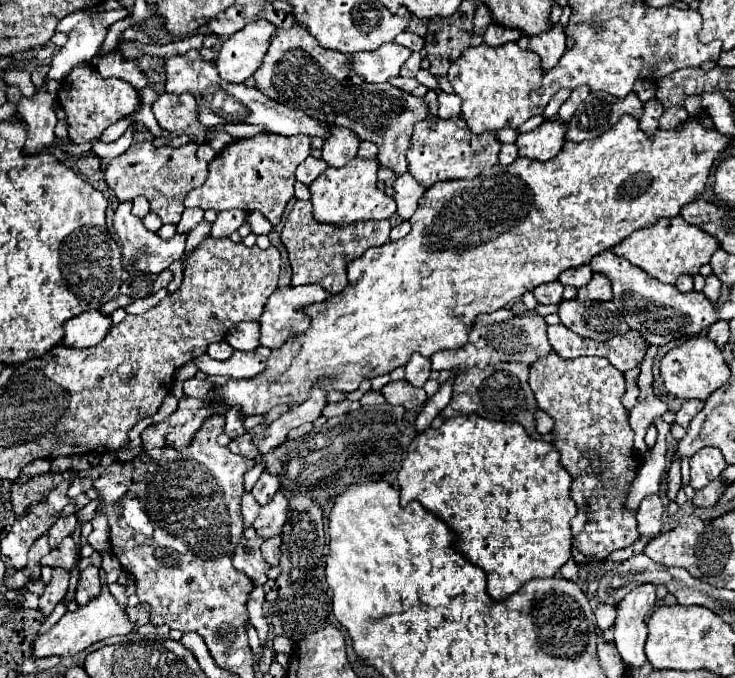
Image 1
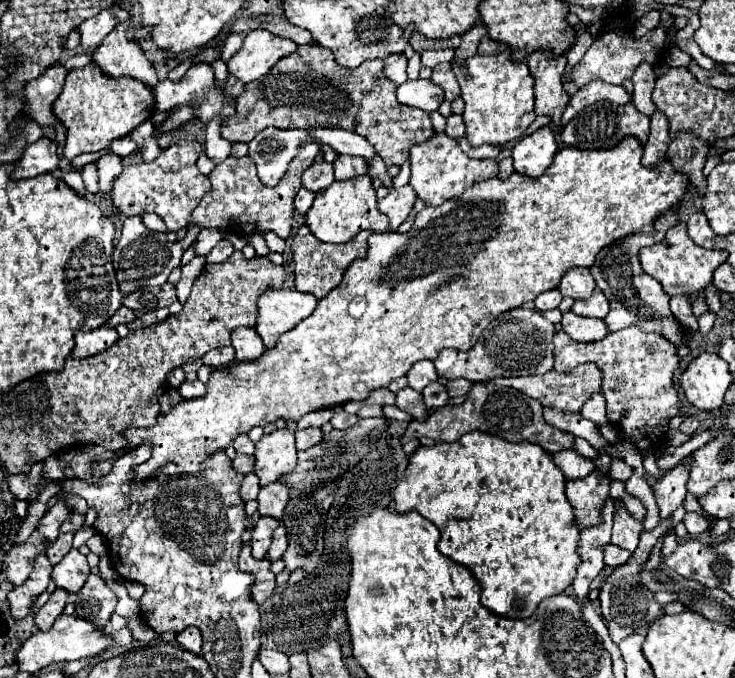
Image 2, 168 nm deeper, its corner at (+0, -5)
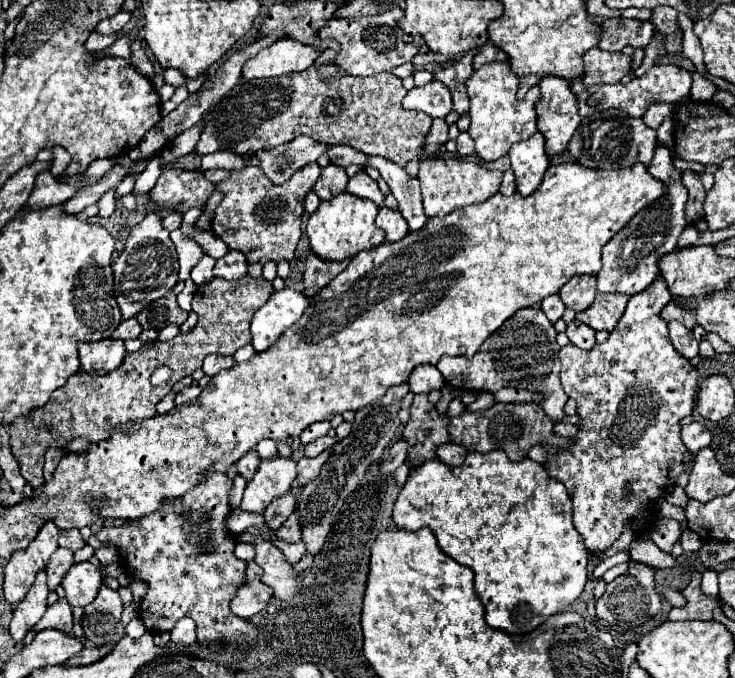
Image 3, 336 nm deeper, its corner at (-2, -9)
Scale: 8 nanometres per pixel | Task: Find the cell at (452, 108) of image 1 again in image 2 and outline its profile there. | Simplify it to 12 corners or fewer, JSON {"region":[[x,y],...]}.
{"region":[[457,114],[447,118],[447,136],[463,138],[465,124]]}

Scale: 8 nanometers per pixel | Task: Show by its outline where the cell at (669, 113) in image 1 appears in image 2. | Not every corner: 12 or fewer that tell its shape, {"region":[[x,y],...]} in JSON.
{"region":[[685,132],[673,138],[667,158],[699,196],[709,146]]}

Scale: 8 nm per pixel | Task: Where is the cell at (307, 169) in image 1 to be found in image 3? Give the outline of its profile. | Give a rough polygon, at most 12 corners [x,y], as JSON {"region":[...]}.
{"region":[[329,164],[313,192],[321,200],[345,192],[347,174]]}

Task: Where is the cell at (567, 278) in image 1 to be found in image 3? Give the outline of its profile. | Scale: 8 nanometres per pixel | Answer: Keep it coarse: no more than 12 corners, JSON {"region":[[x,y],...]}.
{"region":[[573,276],[559,290],[581,312],[595,300],[595,276]]}

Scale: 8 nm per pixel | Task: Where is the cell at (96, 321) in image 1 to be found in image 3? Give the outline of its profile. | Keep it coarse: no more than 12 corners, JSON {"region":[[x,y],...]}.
{"region":[[123,340],[79,342],[81,368],[107,374],[125,358]]}

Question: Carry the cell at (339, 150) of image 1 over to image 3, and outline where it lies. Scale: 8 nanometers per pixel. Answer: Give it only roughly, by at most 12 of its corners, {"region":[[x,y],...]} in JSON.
{"region":[[359,170],[349,178],[347,192],[383,206],[377,182]]}

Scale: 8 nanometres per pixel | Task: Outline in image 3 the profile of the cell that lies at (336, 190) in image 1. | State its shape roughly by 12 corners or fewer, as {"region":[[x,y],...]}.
{"region":[[349,192],[307,222],[311,250],[343,260],[385,240],[379,206]]}

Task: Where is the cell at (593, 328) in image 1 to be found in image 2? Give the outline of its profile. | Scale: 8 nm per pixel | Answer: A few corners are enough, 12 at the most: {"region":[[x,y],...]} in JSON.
{"region":[[565,312],[561,324],[577,342],[609,334],[603,320]]}

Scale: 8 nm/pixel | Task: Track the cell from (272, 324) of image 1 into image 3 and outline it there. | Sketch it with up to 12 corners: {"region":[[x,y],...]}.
{"region":[[277,290],[251,320],[251,344],[269,350],[307,310],[309,298]]}

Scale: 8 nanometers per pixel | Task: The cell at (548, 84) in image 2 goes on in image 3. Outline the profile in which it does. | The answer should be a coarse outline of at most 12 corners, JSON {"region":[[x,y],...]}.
{"region":[[569,80],[539,82],[537,130],[547,154],[567,150],[581,118]]}

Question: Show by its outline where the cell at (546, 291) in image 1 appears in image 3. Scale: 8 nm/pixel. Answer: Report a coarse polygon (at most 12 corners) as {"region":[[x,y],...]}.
{"region":[[557,294],[541,302],[541,310],[551,322],[565,312],[565,304]]}

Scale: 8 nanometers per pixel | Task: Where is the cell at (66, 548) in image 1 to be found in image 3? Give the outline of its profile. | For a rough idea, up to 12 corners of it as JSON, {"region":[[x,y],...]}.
{"region":[[73,564],[61,582],[71,606],[87,606],[99,592],[101,570]]}

